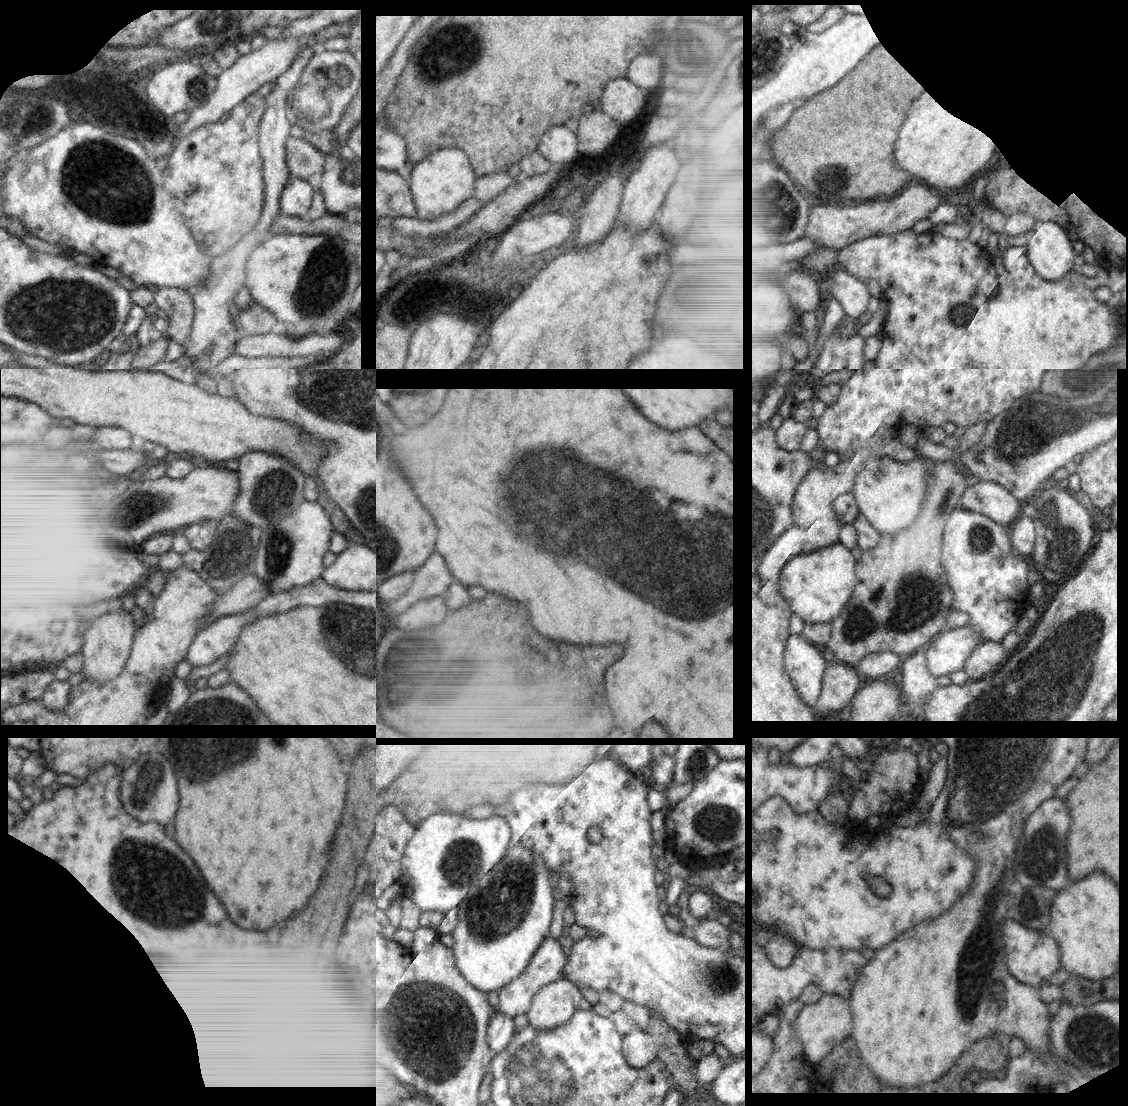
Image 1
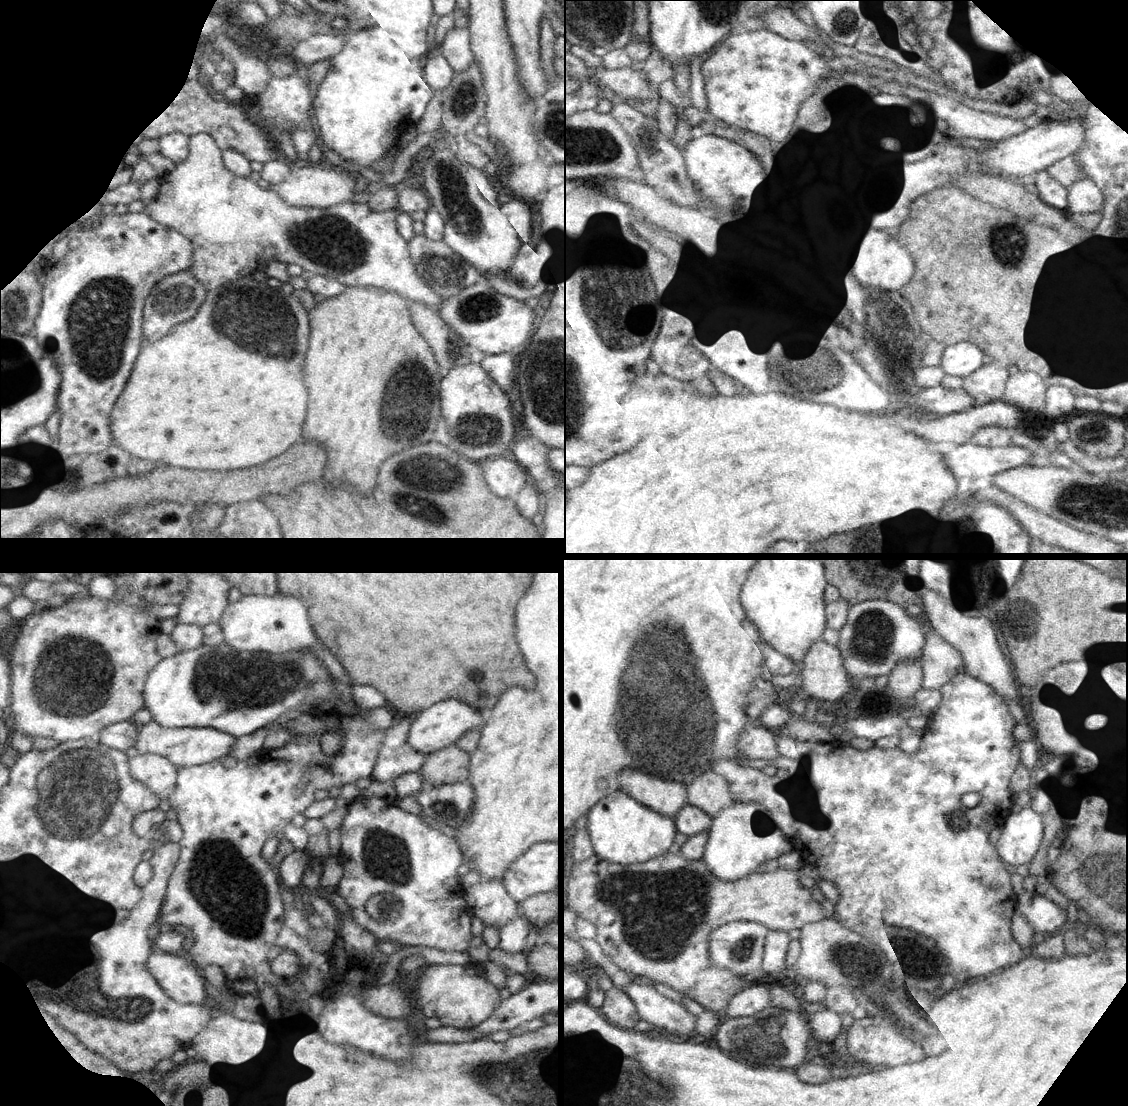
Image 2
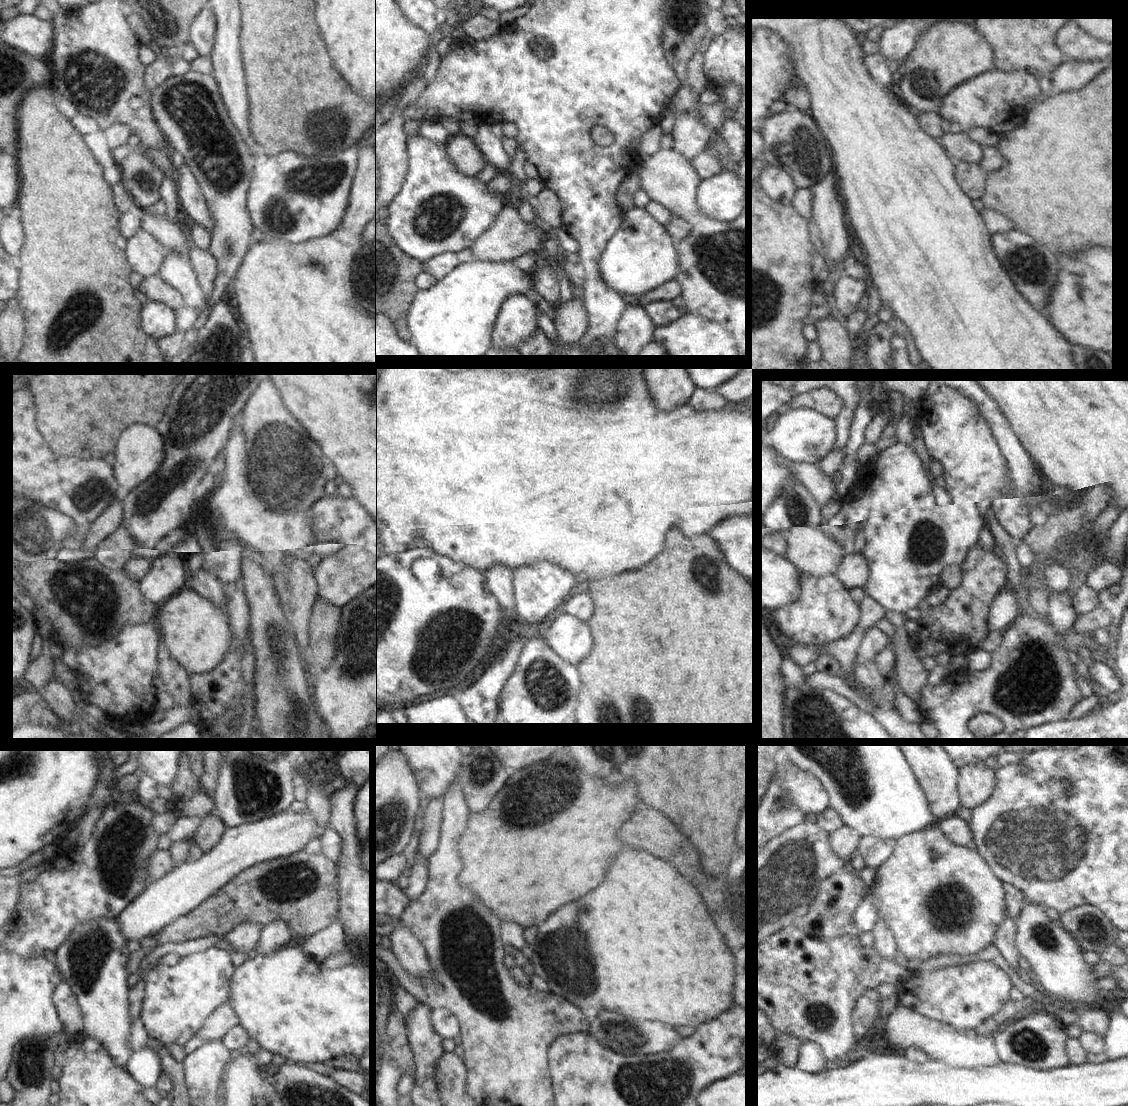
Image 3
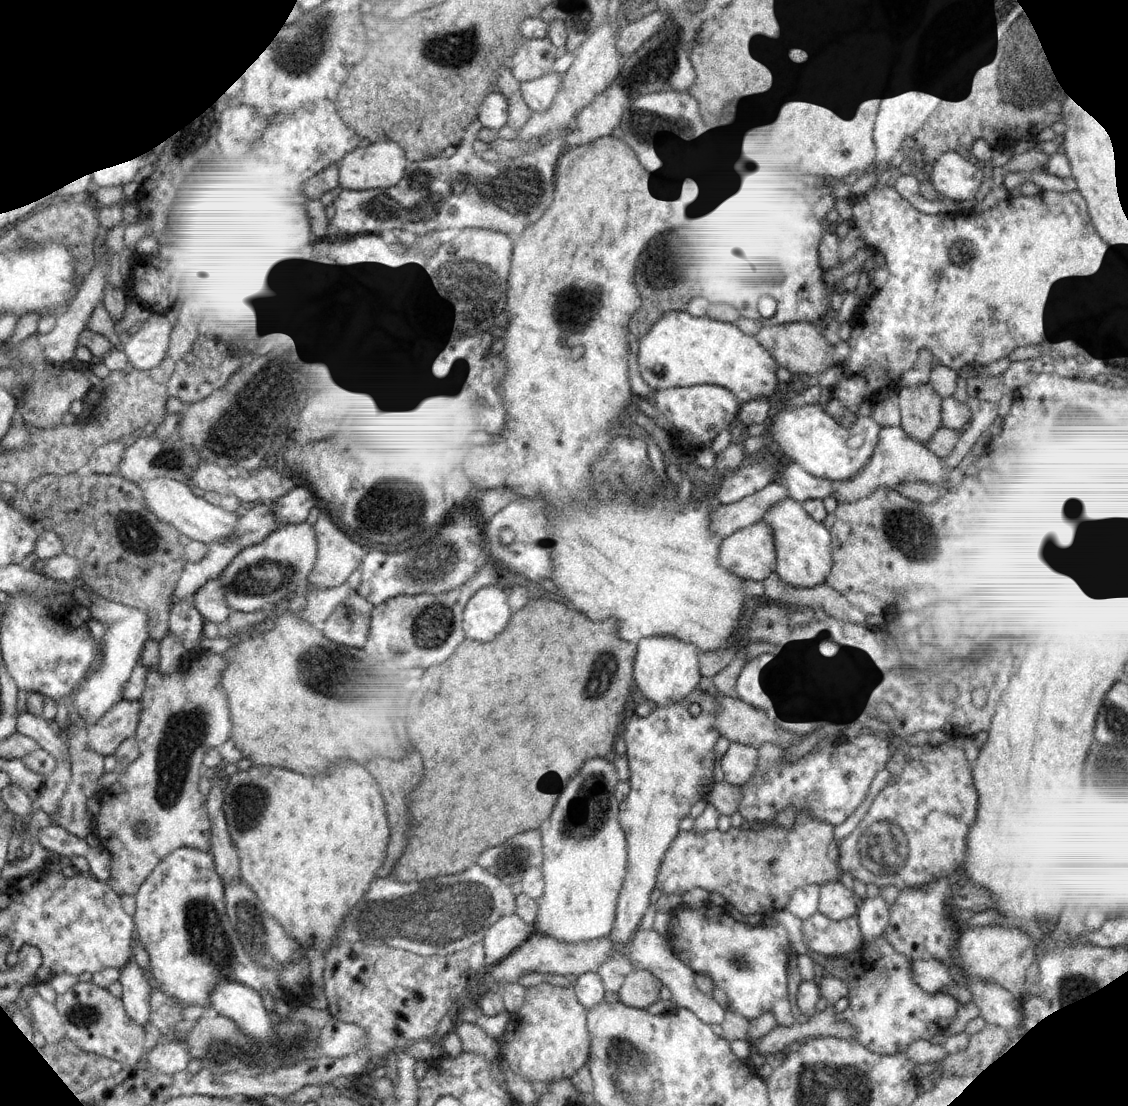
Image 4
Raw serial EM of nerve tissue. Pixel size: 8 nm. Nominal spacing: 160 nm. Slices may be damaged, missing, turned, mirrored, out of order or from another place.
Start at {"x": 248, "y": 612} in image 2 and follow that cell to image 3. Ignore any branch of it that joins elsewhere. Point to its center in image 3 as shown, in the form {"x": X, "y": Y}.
{"x": 809, "y": 794}

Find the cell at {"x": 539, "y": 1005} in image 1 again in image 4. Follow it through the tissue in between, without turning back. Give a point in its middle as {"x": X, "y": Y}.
{"x": 641, "y": 989}

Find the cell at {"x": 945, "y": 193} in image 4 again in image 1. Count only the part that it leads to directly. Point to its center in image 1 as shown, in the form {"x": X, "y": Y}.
{"x": 1050, "y": 254}

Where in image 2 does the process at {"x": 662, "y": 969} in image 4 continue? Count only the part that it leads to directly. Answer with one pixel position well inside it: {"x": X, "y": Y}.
{"x": 93, "y": 981}

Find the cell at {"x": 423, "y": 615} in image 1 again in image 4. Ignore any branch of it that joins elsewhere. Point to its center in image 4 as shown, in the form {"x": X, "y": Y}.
{"x": 486, "y": 616}

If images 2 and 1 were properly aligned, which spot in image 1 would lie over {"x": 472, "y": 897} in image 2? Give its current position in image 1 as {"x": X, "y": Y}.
{"x": 800, "y": 744}

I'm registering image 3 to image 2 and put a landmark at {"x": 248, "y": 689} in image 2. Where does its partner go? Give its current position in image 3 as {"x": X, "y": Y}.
{"x": 855, "y": 762}

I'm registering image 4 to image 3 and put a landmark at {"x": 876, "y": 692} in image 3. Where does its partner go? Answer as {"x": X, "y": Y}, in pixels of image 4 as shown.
{"x": 647, "y": 852}

